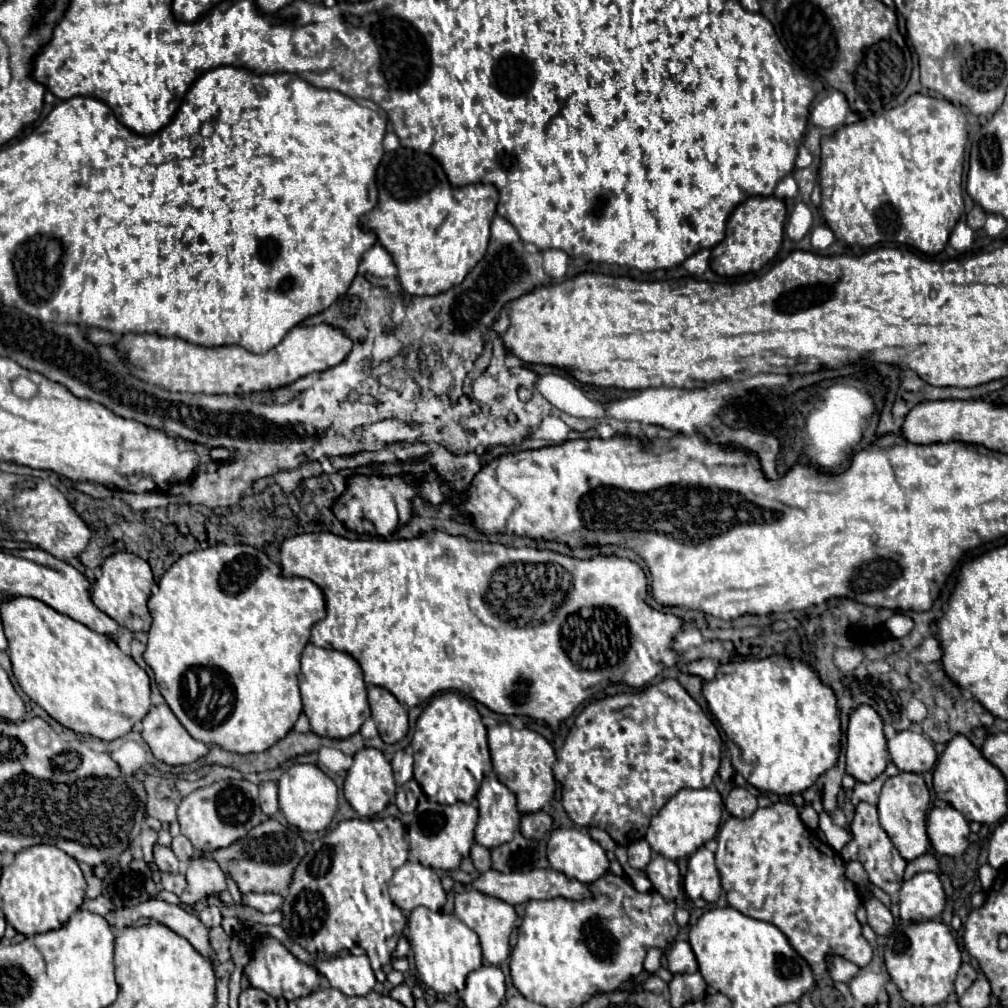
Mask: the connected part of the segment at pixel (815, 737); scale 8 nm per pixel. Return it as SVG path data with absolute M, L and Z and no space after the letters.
M778 655L730 661L718 668L714 680L704 682L702 694L726 734L726 746L734 758L734 766L738 772L744 772L746 780L758 790L780 796L798 794L810 788L820 774L836 764L842 736L836 696L807 663Z

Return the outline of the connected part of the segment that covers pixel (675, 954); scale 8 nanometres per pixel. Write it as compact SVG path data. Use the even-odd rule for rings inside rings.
M676 942L672 944L668 952L668 970L672 974L684 974L684 972L698 972L698 962L694 958L694 952L688 942Z

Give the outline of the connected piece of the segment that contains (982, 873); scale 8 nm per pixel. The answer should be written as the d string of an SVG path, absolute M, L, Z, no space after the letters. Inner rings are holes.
M984 864L984 866L978 870L978 876L980 876L982 888L988 892L988 890L990 890L990 886L992 886L992 882L994 882L994 878L996 878L996 870L994 870L994 868L990 868L988 864Z

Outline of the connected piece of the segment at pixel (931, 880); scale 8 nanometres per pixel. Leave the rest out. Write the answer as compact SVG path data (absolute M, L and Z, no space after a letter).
M920 872L906 880L900 888L900 918L906 922L932 920L942 914L946 894L934 872Z

